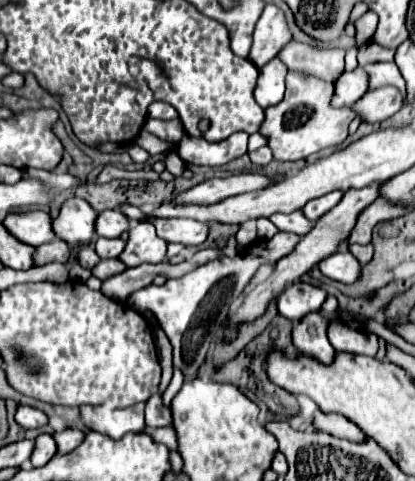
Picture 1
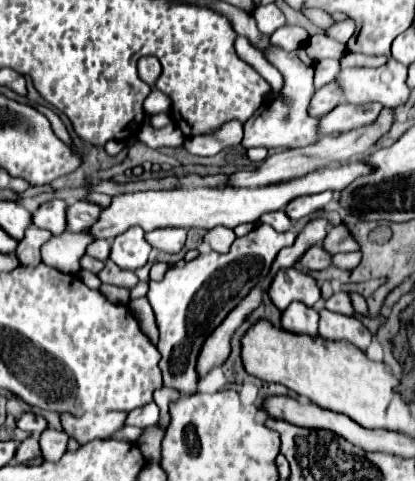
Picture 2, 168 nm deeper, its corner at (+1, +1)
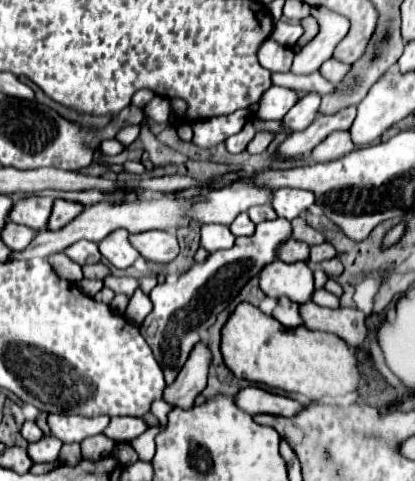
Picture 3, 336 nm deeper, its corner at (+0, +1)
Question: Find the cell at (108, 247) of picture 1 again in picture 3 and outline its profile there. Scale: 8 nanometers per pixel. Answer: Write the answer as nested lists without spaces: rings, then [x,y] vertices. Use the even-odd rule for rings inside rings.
[[[82,240],[82,242],[72,244],[70,248],[66,248],[66,256],[70,256],[80,266],[84,266],[84,264],[96,264],[102,258],[102,254],[98,250],[98,244],[88,242],[88,240]]]

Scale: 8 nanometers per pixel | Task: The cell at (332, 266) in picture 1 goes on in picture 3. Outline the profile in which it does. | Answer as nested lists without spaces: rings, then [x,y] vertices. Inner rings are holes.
[[[286,240],[282,244],[282,252],[278,252],[278,258],[284,262],[308,262],[310,260],[310,246],[306,242],[298,240]]]

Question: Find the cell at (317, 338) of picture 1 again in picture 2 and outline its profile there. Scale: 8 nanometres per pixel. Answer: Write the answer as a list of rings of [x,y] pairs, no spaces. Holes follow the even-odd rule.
[[[293,302],[289,304],[289,308],[285,308],[285,312],[281,312],[281,326],[289,332],[317,336],[317,322],[319,322],[317,310],[301,302]]]

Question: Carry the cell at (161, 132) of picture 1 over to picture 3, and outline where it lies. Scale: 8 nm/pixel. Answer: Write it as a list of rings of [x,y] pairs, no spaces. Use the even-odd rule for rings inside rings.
[[[156,96],[156,98],[144,108],[144,112],[146,112],[146,116],[152,118],[154,122],[160,122],[160,124],[170,122],[170,102],[168,102],[166,98],[162,98],[162,96]]]

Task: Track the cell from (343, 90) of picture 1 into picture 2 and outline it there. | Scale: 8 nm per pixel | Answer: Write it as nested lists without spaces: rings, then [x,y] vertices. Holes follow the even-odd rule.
[[[325,84],[313,94],[313,100],[309,102],[309,116],[325,116],[331,112],[339,102],[343,102],[343,92],[337,84]]]

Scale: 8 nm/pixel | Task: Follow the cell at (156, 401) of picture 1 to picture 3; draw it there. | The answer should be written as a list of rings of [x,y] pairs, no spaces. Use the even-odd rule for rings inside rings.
[[[112,418],[104,434],[116,442],[130,442],[132,438],[140,436],[146,428],[148,424],[144,418]]]

